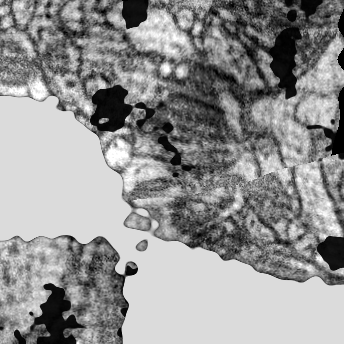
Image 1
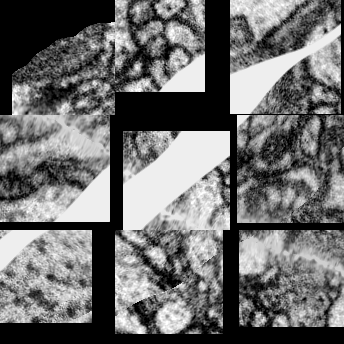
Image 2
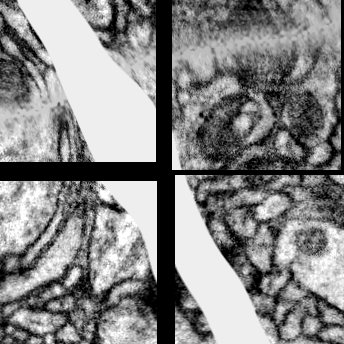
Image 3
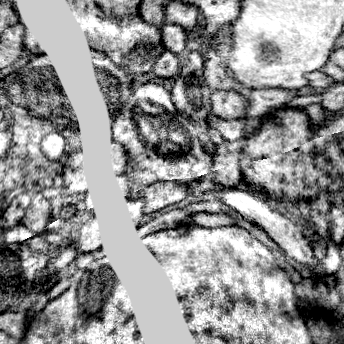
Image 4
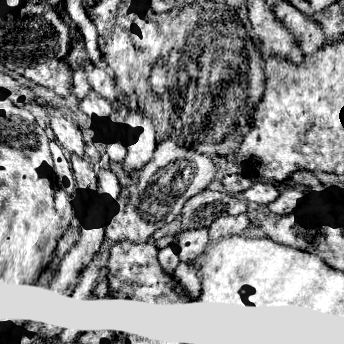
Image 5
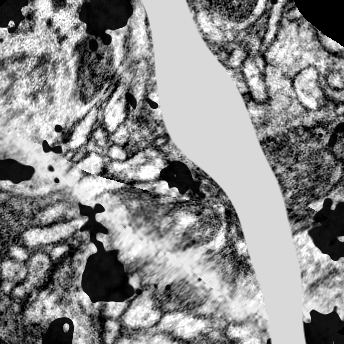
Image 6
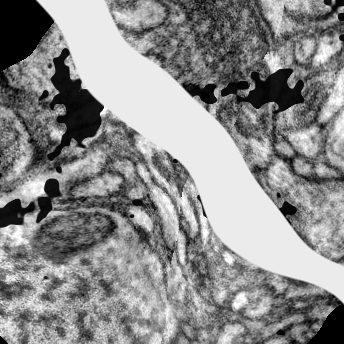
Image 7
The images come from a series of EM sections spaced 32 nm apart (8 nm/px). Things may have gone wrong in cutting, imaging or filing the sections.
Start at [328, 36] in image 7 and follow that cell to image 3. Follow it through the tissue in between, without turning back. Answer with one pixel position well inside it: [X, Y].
[321, 154]

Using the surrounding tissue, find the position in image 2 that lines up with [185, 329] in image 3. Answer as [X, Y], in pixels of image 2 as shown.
[121, 16]

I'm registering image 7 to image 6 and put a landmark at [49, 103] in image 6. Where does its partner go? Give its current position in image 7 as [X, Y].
[114, 267]

